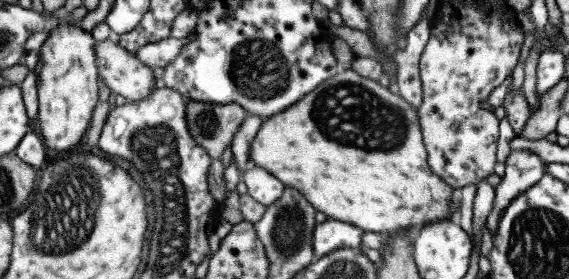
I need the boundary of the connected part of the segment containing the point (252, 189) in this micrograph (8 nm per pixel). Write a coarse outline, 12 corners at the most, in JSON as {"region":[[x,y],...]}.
{"region":[[248,165],[242,181],[265,207],[283,196],[285,186],[267,170]]}

